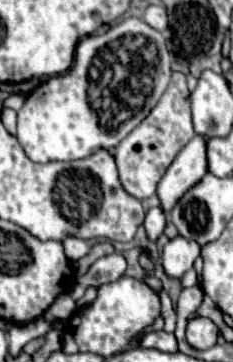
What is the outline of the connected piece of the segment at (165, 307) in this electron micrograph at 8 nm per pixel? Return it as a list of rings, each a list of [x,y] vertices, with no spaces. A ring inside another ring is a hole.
[[[165,290],[159,292],[161,298],[161,314],[165,318],[165,332],[175,332],[175,310],[173,310],[173,302],[169,298],[169,294]]]

